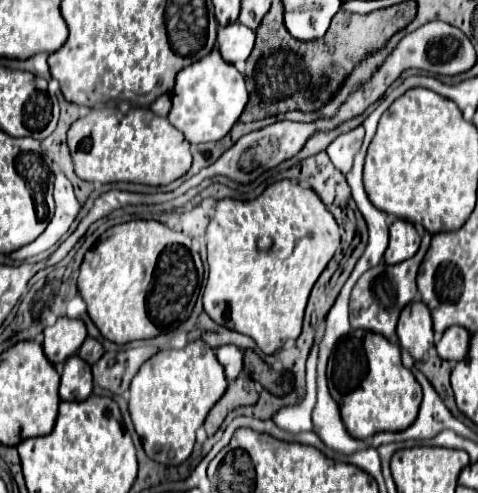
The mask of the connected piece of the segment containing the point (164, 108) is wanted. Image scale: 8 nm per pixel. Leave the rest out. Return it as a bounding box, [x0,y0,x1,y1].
[150,95,170,117]

